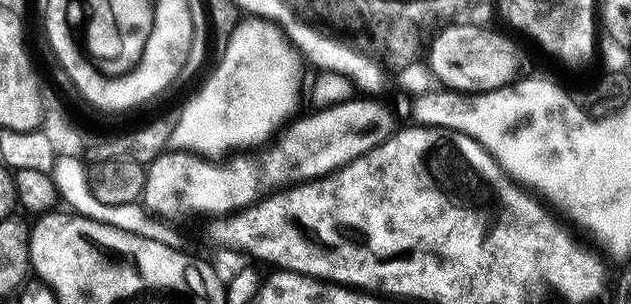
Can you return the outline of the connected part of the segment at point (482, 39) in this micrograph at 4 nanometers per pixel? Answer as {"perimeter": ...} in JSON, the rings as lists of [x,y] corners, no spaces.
{"perimeter":[[[454,21],[437,32],[428,45],[428,55],[430,51],[430,71],[443,88],[463,93],[495,91],[523,74],[517,41],[493,29],[490,25],[477,27],[469,21]]]}

